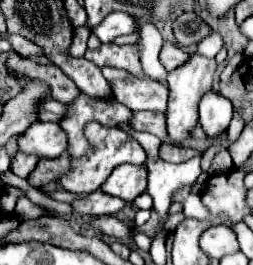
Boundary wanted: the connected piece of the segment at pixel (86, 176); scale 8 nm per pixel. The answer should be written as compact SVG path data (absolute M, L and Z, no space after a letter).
M91 121L85 125L83 129L85 133L85 139L89 143L89 151L81 157L71 157L69 155L69 161L71 161L71 167L69 171L59 179L59 185L65 189L65 191L71 191L71 193L89 193L89 191L97 191L101 187L101 183L105 183L105 179L109 177L109 173L117 167L117 165L123 165L123 163L135 163L135 165L143 165L145 163L145 151L143 147L131 137L127 135L125 131L121 131L119 127L105 127L97 121Z

